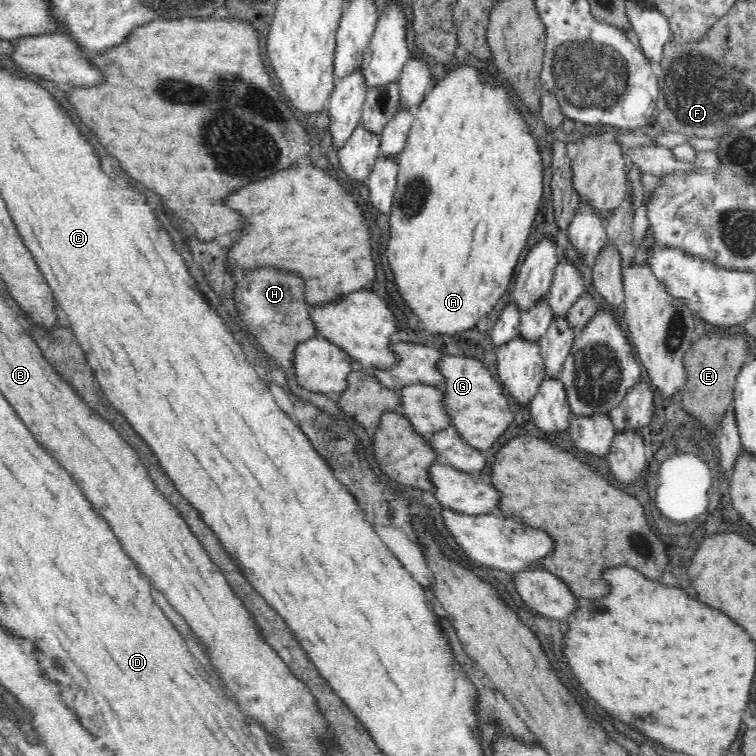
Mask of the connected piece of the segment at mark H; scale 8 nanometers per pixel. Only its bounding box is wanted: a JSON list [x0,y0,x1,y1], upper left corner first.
[236,268,315,369]

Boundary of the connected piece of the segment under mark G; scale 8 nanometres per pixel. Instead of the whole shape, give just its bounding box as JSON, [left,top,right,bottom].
[434,354,514,451]

